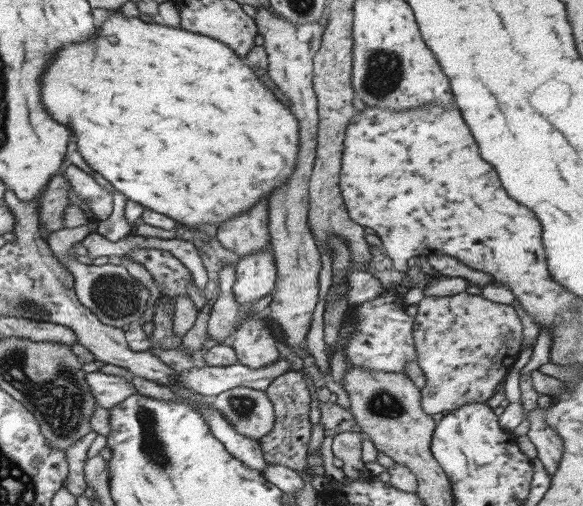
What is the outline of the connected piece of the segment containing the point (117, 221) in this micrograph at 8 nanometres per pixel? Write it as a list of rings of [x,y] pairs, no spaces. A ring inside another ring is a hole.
[[[93,171],[93,181],[99,184],[101,189],[104,189],[111,195],[112,207],[111,213],[105,220],[97,222],[96,232],[105,237],[109,241],[118,241],[119,239],[128,235],[133,229],[126,222],[124,217],[124,206],[127,198],[121,192],[115,190],[113,186],[105,178],[99,176],[97,172]]]

